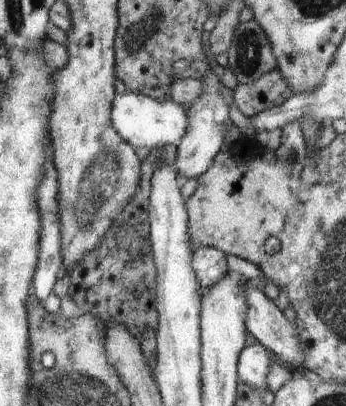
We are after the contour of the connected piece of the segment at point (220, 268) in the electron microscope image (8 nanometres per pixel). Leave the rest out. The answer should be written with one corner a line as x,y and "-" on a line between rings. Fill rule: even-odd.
199,247
192,255
192,269
200,286
210,288
226,277
228,265
226,256
214,247

